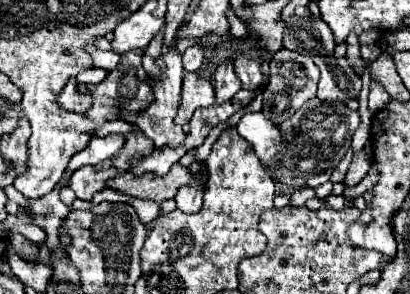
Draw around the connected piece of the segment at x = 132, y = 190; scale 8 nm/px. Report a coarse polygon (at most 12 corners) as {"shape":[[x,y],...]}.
{"shape":[[181,164],[167,176],[119,174],[105,186],[133,198],[175,198],[193,182]]}

